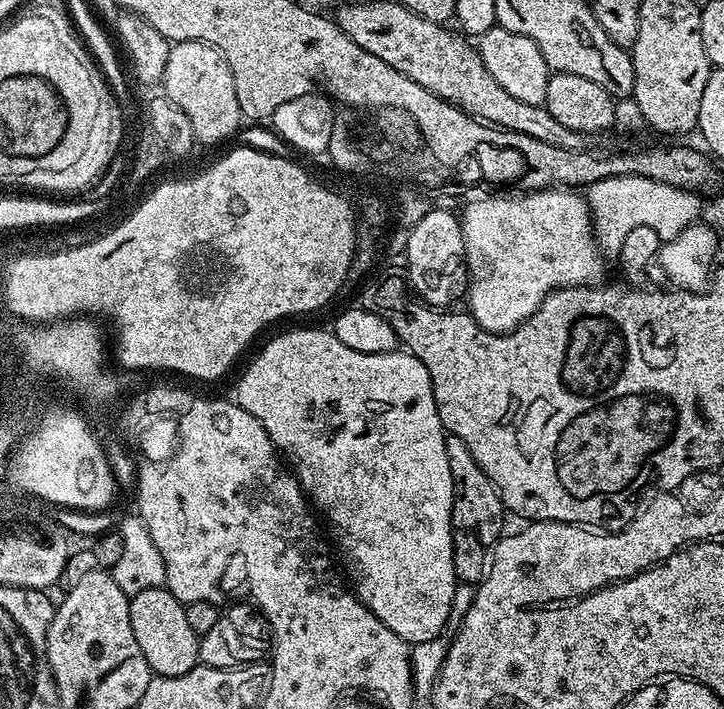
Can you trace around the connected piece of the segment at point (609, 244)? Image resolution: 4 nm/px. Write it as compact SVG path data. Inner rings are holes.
M618 175L589 185L586 199L592 213L592 231L596 234L597 245L605 253L616 254L630 230L647 228L660 242L675 239L699 217L696 215L700 212L701 197L688 189L669 186L640 175Z

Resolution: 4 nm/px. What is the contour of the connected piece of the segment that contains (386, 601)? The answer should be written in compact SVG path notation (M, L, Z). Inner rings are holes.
M296 328L293 332L284 332L281 336L276 336L256 357L252 360L252 365L245 370L240 376L240 381L236 384L236 393L234 393L236 403L242 406L242 410L246 410L250 414L254 414L254 418L258 418L258 422L262 422L262 426L266 430L266 434L272 440L272 444L276 447L277 453L290 465L291 471L297 480L300 481L300 487L304 489L305 496L318 509L319 515L332 523L332 528L336 531L336 540L340 543L340 552L344 555L344 564L348 567L347 579L354 585L354 591L359 600L375 614L378 618L382 618L382 622L386 622L386 626L390 626L390 630L394 630L394 634L398 634L398 638L402 638L407 644L421 644L422 642L430 642L435 636L441 635L447 629L448 615L450 614L450 606L454 602L454 590L458 583L456 579L456 571L454 570L454 546L452 545L452 503L454 502L454 494L456 493L456 484L452 481L450 474L450 462L446 458L446 433L442 422L434 414L428 416L416 416L416 388L412 384L404 381L404 372L400 368L396 368L396 364L392 358L378 358L374 354L362 354L362 350L350 350L350 346L342 346L342 342L338 342L335 331L328 330L323 332L320 328Z

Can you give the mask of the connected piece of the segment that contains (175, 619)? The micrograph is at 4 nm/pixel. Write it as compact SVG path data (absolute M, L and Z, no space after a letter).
M167 587L142 590L130 597L130 630L134 630L134 642L146 658L148 667L157 676L186 674L200 664L200 637L186 619L186 607Z

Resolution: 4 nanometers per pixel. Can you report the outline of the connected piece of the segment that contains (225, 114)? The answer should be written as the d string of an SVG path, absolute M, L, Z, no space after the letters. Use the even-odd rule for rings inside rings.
M182 40L168 49L162 81L163 95L183 110L200 144L216 144L228 140L242 125L238 94L234 90L234 74L226 58L214 46L200 40Z

